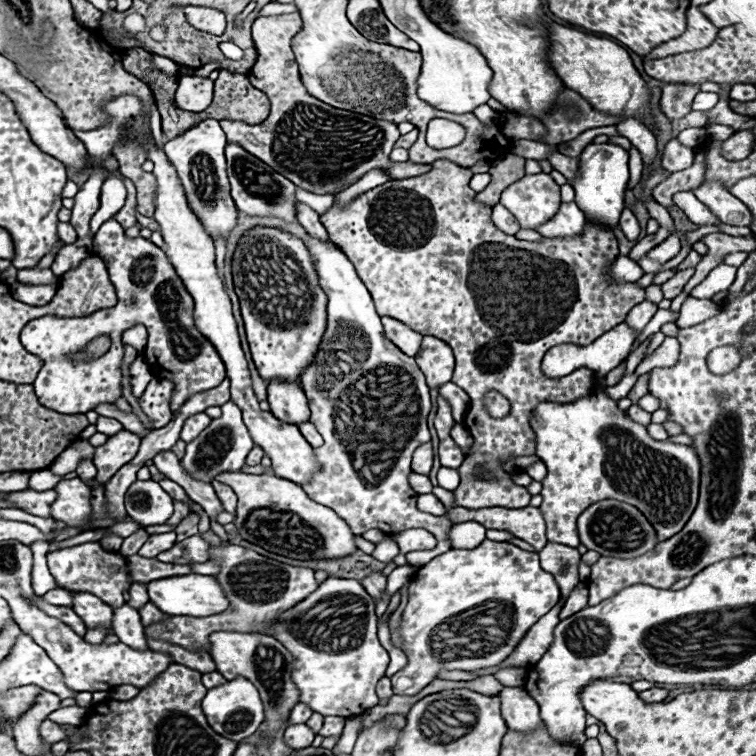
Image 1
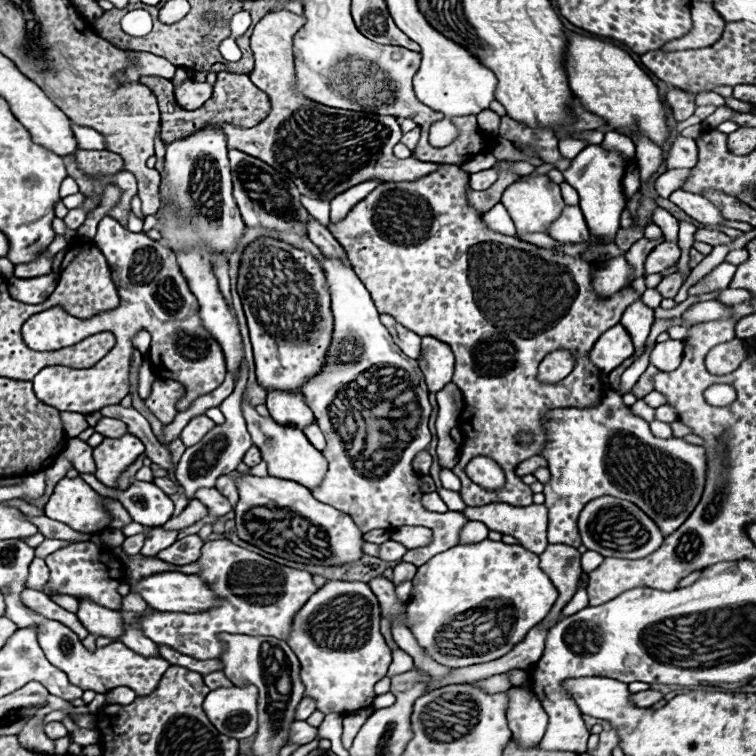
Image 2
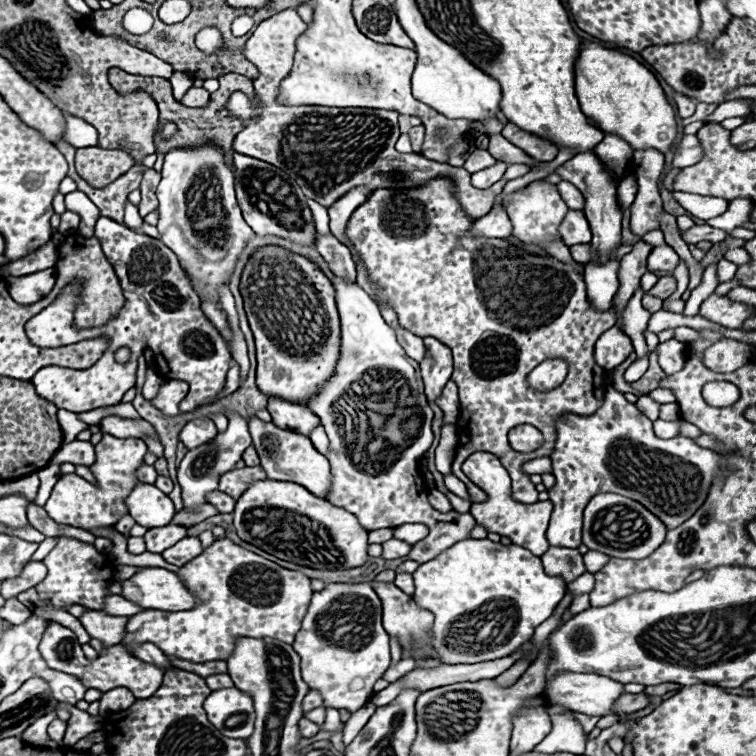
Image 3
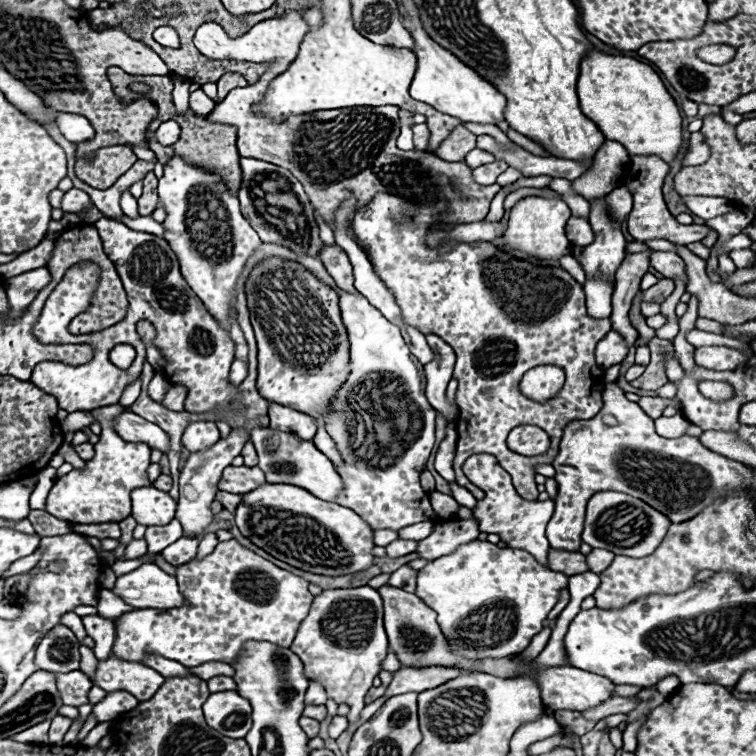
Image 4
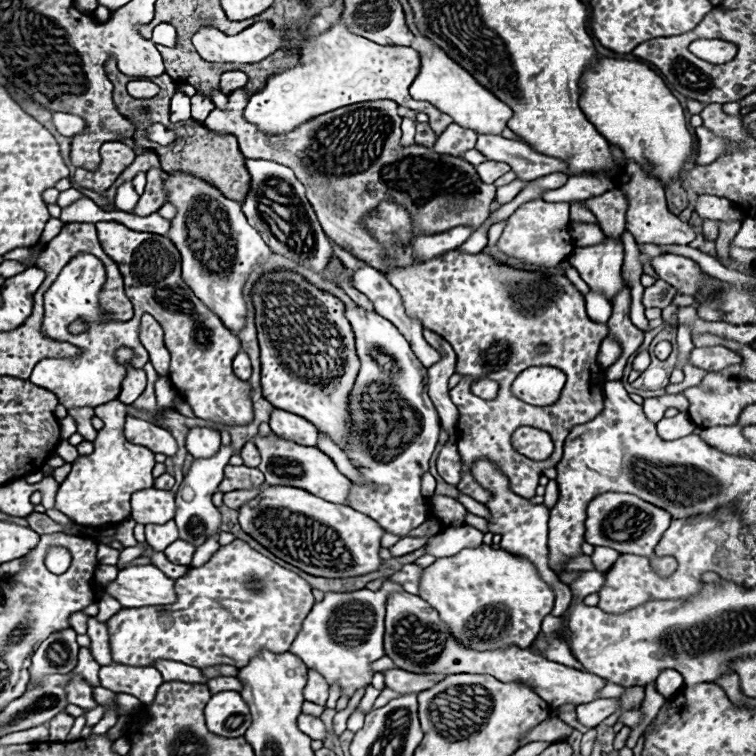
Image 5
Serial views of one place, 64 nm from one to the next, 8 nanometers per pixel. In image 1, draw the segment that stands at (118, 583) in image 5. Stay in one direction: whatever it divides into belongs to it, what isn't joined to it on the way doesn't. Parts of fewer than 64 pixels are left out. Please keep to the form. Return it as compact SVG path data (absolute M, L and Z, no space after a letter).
M184 574L184 576L158 578L148 582L146 590L148 590L150 602L170 616L212 616L228 608L228 600L212 576Z

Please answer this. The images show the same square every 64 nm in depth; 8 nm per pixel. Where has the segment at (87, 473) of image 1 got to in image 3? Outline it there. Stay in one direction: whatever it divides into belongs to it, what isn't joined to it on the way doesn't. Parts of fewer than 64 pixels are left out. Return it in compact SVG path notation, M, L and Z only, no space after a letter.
M74 440L70 444L64 444L53 455L50 464L62 464L65 462L90 466L94 462L94 446L90 442L80 442L80 440Z

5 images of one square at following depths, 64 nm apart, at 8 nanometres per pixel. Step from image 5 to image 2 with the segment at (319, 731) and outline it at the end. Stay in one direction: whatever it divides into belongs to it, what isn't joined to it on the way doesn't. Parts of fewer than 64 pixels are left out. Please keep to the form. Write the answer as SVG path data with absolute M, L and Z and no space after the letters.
M296 720L292 724L292 734L290 734L290 742L296 742L296 744L308 744L316 738L318 734L318 728L310 726L306 720Z

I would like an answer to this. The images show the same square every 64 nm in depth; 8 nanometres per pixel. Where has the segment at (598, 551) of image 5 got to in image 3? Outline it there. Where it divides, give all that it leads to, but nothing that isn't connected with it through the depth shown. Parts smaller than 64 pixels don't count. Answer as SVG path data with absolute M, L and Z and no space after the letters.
M588 550L584 554L584 564L586 564L586 570L596 574L598 570L602 570L606 564L610 562L610 556L602 554L602 552L594 552L594 550Z

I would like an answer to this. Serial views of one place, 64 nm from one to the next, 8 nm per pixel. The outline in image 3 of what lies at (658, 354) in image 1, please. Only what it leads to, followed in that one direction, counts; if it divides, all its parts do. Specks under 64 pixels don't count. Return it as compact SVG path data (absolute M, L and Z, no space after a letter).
M672 338L658 345L658 362L666 374L676 374L684 368L684 343Z

